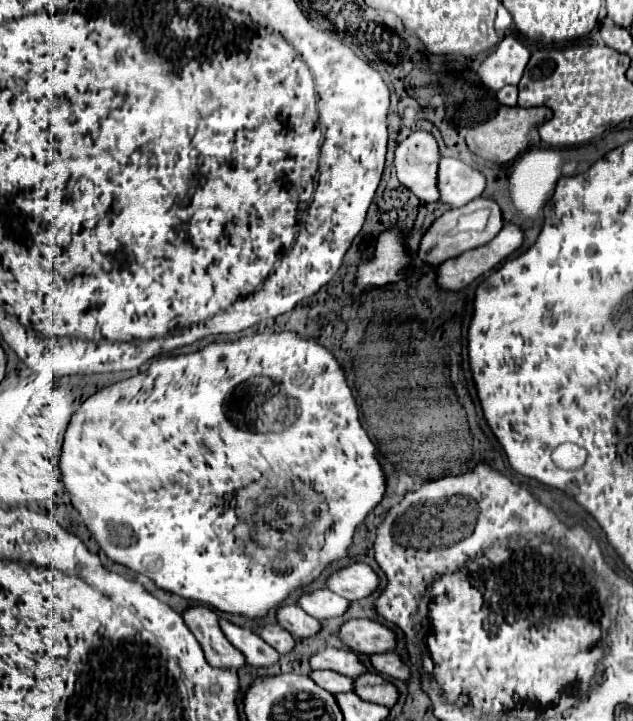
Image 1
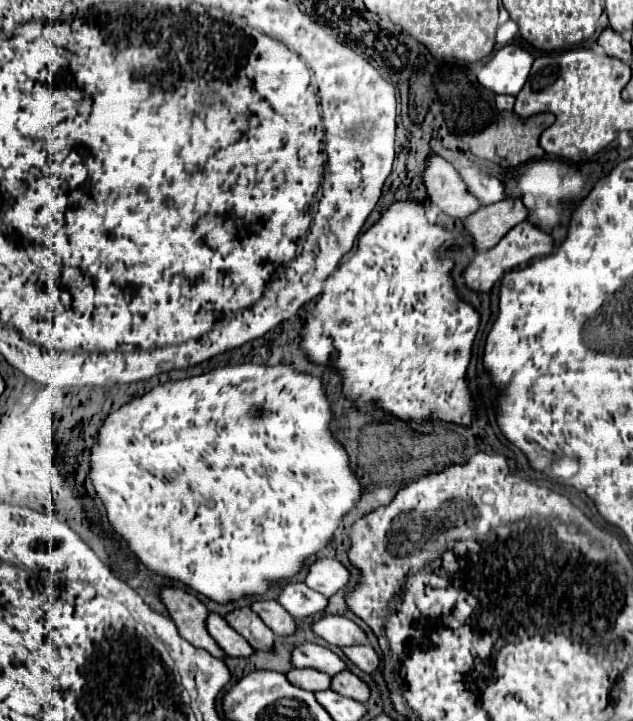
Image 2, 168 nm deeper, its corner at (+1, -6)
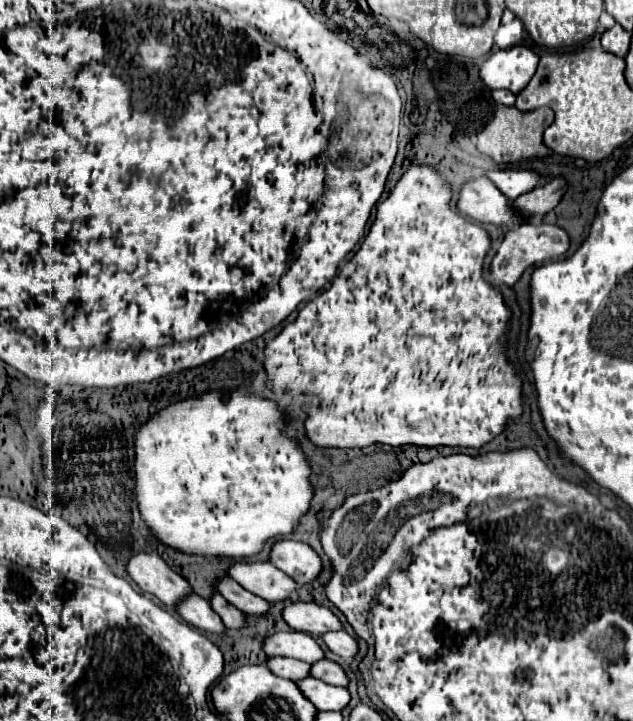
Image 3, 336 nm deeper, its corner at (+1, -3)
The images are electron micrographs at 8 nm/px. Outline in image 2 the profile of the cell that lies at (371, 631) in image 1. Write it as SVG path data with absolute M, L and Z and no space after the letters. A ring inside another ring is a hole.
M323 616L313 622L313 632L333 646L355 646L367 644L365 632L345 616Z

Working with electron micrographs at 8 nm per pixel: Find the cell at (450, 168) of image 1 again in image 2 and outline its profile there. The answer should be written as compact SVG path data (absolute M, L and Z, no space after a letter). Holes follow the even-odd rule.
M463 168L459 170L463 180L469 186L469 192L473 196L477 196L483 204L493 204L499 200L505 200L505 186L495 178L489 176L485 172L481 172L479 168Z

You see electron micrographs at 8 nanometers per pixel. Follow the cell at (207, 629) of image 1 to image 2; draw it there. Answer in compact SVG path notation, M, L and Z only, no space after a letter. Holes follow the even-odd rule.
M161 588L159 598L165 604L165 608L169 610L173 622L177 624L179 634L187 642L211 652L217 658L225 658L225 654L221 652L221 648L217 648L215 640L209 636L205 628L209 610L195 594L189 594L179 588Z

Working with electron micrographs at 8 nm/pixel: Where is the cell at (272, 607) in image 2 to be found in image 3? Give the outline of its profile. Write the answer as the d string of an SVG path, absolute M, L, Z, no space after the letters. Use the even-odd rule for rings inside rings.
M221 579L215 583L215 589L231 603L235 605L237 609L241 609L243 613L249 613L249 615L255 615L255 617L261 617L269 611L269 603L257 595L253 595L251 591L243 589L237 581L233 579Z

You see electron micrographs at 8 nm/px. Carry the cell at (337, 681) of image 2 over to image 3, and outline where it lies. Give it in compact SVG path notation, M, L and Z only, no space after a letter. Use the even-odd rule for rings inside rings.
M323 659L323 661L317 661L311 669L311 675L315 679L321 679L329 685L339 685L339 687L347 687L349 685L349 677L345 675L343 667L335 661L329 661L329 659Z

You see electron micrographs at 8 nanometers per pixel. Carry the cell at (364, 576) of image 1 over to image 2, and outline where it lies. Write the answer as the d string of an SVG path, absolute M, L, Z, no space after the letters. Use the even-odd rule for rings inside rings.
M317 558L305 576L305 584L321 592L323 596L333 596L339 588L343 588L349 582L349 572L343 568L343 564L335 558Z

